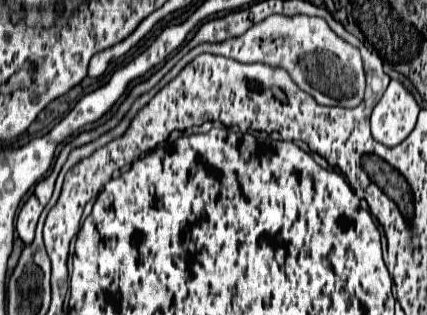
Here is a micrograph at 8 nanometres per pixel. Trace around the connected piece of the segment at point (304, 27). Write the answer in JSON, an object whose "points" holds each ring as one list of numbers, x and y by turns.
{"points":[[269,16,269,20,255,24,237,40,227,40,225,44,199,44,195,50,199,54,209,52,237,62,265,62,269,66,281,66,291,74,301,90,309,92,323,106,355,108,363,102,365,72,361,54,355,46,339,38,323,18]]}

